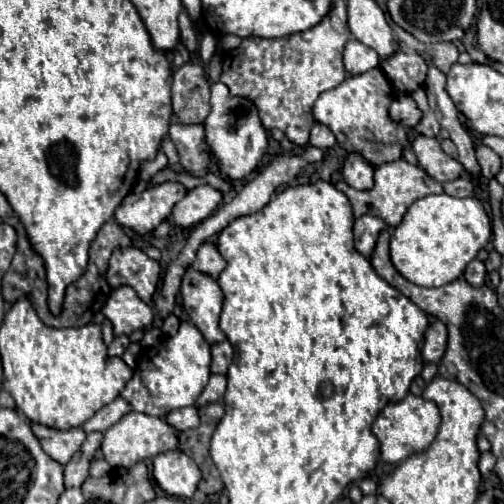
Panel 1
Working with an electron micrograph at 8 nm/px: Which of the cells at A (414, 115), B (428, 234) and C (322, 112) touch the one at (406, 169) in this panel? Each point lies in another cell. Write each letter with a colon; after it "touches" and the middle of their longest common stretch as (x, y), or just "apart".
A: apart
B: touches (412, 203)
C: touches (388, 161)

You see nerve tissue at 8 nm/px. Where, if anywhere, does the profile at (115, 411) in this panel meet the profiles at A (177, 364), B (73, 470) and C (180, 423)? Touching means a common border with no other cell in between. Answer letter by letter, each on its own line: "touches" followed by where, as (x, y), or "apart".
A: touches (126, 401)
B: touches (95, 431)
C: apart

